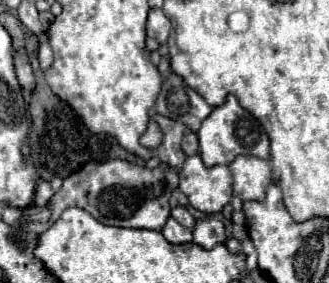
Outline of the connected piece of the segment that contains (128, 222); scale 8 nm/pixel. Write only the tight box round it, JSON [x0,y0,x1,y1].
[27,160,179,234]

